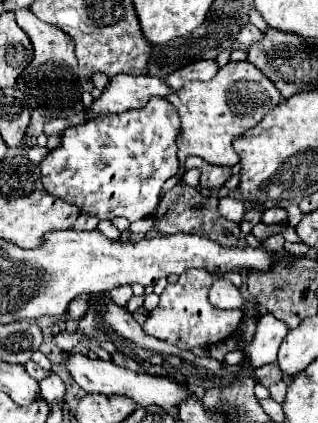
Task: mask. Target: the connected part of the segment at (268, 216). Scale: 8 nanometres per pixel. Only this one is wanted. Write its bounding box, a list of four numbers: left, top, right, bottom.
[262,209,288,225]

